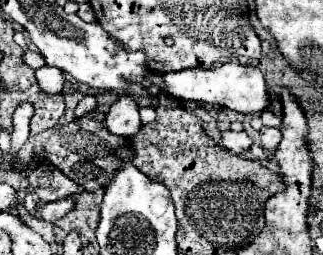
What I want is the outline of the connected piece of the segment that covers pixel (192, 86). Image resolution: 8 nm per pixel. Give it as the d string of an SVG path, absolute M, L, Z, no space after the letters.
M224 63L216 69L184 69L184 71L166 73L164 91L174 95L176 99L214 103L238 113L260 113L270 105L268 85L264 81L262 71L258 67L240 65L240 63Z

